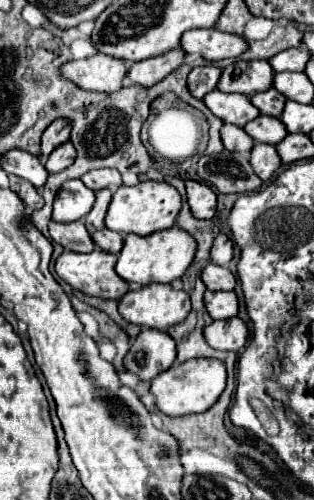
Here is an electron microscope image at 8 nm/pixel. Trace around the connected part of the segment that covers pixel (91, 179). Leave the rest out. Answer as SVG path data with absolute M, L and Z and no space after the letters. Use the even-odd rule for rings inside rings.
M98 169L98 171L90 171L90 173L82 175L82 181L92 191L106 189L106 187L112 187L114 189L114 187L120 187L122 185L122 177L120 177L118 169Z

